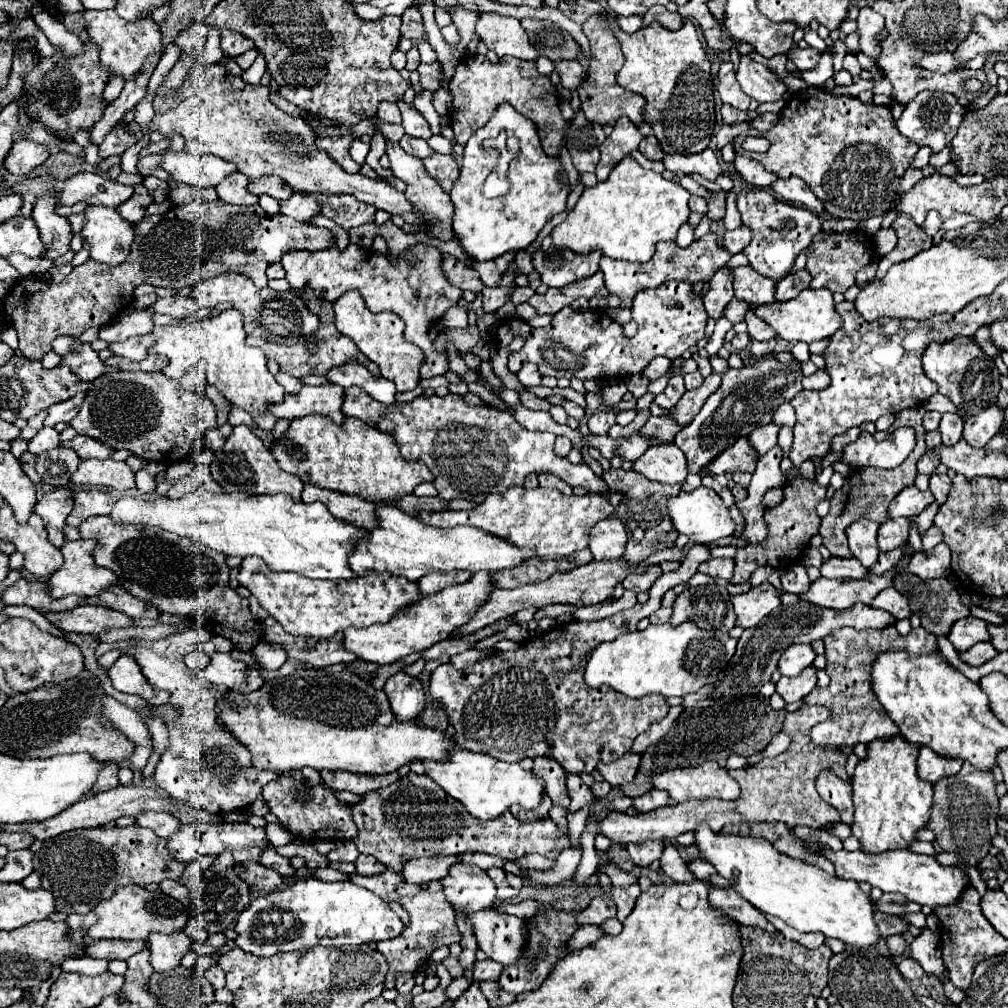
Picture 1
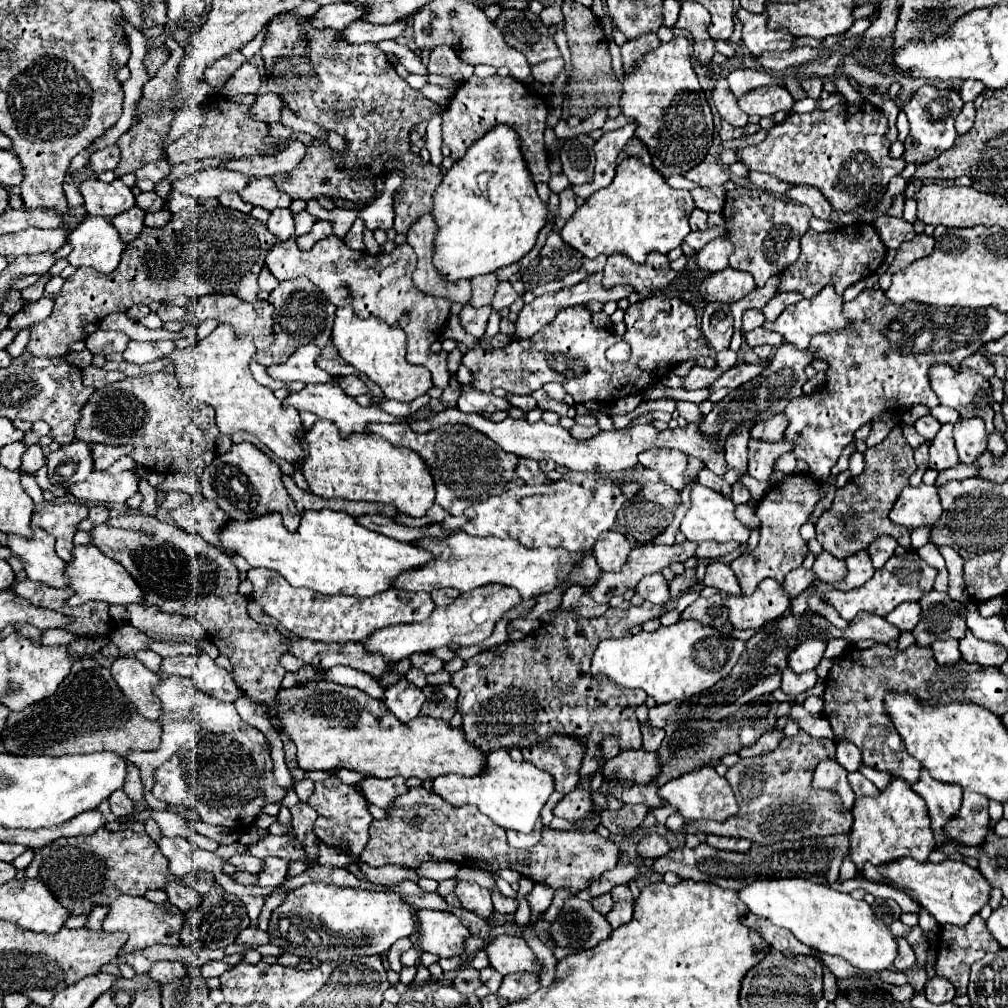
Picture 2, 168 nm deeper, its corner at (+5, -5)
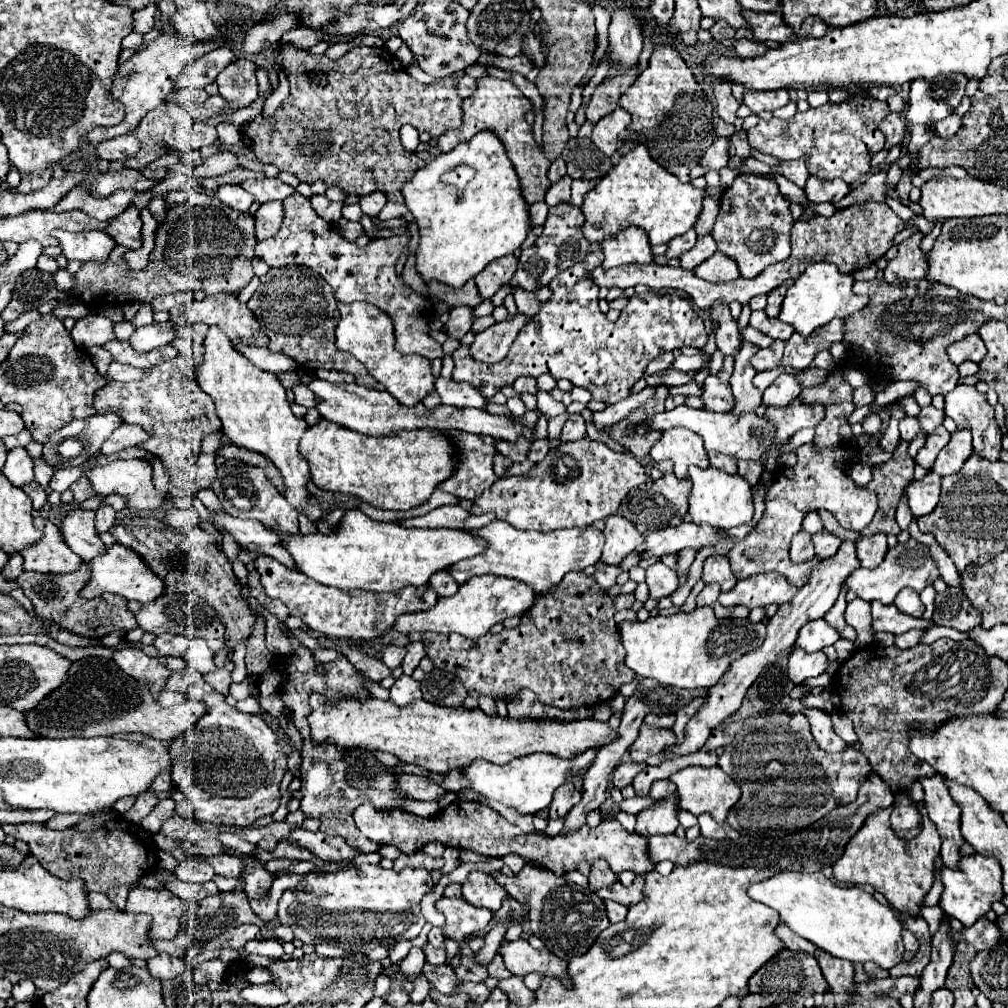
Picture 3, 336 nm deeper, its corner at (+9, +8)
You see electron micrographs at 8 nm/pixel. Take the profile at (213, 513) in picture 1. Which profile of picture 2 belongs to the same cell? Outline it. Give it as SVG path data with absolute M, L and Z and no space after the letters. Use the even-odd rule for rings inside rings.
M319 510L305 512L301 526L291 534L279 514L267 514L251 522L231 520L219 534L229 554L243 556L251 566L261 566L279 572L291 586L305 586L321 594L349 594L369 598L391 590L393 580L407 570L417 570L435 560L429 550L415 544L403 544L379 532L363 528L353 516L345 512Z

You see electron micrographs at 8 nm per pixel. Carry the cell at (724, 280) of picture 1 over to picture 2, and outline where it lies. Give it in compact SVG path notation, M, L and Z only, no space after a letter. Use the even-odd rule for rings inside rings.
M709 302L703 310L703 336L715 352L727 350L733 336L733 314L721 302Z

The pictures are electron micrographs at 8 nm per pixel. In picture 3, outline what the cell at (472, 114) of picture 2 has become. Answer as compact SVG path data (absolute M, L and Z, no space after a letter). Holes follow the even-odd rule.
M483 75L483 77L477 79L475 93L471 97L463 99L461 109L463 109L463 123L461 123L461 127L451 129L451 131L447 131L445 135L439 137L439 141L437 141L439 151L447 153L447 151L455 149L461 141L471 139L475 133L479 133L483 129L493 129L499 135L499 139L503 141L503 145L505 145L505 149L509 153L509 159L515 165L515 171L519 175L525 201L529 205L533 205L535 201L545 199L545 191L551 185L545 173L547 173L551 163L543 157L541 145L535 143L533 127L525 121L525 115L533 109L533 103L509 79L495 79L495 77Z

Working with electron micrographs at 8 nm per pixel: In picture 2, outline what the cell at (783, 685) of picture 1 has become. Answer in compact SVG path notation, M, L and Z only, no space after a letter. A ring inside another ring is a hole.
M785 668L783 670L783 680L781 680L781 690L789 696L799 696L801 692L809 690L815 686L817 682L817 672L811 670L811 672L803 672L803 674L795 674L791 668Z

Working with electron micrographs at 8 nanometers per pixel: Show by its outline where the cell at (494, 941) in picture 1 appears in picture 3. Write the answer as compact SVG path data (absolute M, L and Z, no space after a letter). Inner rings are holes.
M527 939L517 941L503 941L499 947L499 955L503 957L505 967L519 977L525 977L527 973L543 973L549 977L561 979L565 985L569 985L567 977L567 961L561 957L555 957L553 953L547 953L547 949L539 951L529 945Z

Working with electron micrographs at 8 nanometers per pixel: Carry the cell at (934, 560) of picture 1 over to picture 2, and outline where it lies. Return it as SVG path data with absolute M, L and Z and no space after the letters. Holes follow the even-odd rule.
M907 552L905 556L893 556L887 566L883 566L883 570L877 570L875 576L863 584L861 588L849 590L849 592L841 592L841 590L833 590L825 594L827 604L831 604L845 620L853 620L859 612L871 612L871 614L879 614L885 616L889 614L895 606L899 606L901 602L917 602L919 598L923 598L923 594L927 594L933 588L933 580L937 576L937 570L933 566L929 566L927 562L923 562L917 552Z

